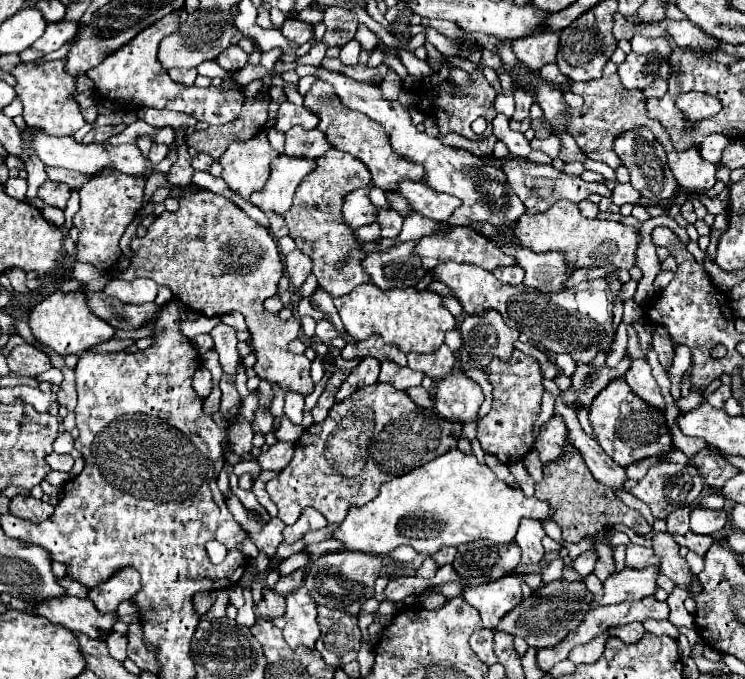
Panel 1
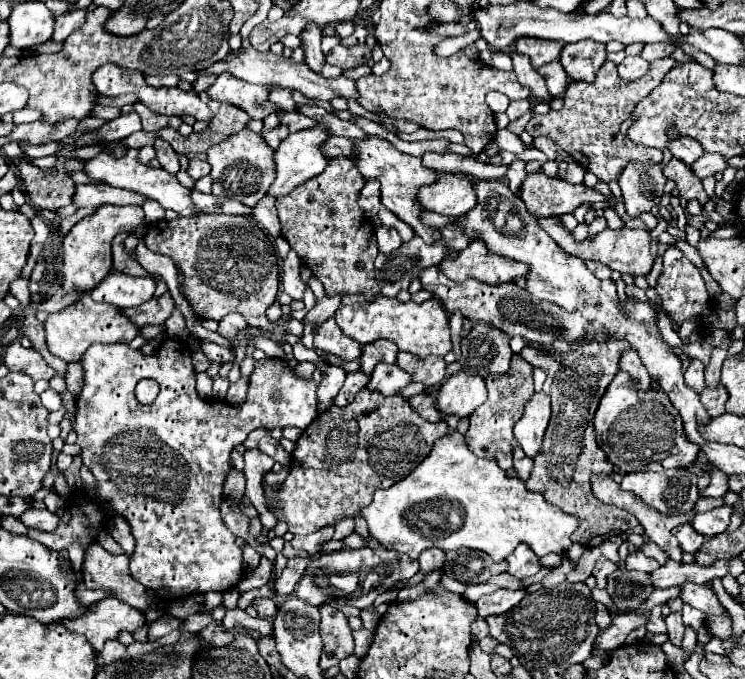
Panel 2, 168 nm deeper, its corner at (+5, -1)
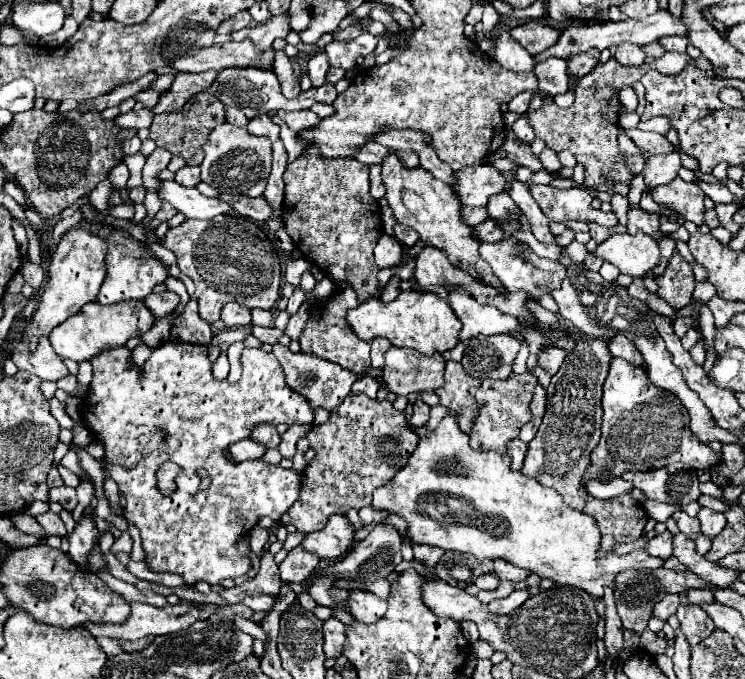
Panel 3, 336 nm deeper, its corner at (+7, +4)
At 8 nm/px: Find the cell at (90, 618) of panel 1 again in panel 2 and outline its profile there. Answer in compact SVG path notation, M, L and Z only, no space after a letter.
M106 597L94 605L90 611L82 615L82 619L64 619L62 625L74 633L80 633L88 639L88 643L100 653L106 639L116 639L120 629L128 629L130 633L144 625L144 613L122 603L116 597Z

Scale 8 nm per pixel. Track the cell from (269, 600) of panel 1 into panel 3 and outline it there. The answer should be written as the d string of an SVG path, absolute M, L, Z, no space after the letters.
M248 596L248 598L244 598L244 604L256 612L260 612L260 610L268 612L268 610L272 610L274 598L272 596Z

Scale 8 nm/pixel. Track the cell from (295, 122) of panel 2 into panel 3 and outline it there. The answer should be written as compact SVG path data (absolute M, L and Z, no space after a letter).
M300 110L300 112L278 112L278 116L288 124L288 128L290 128L292 132L308 130L308 128L316 126L316 122L320 122L320 118L318 118L312 110Z

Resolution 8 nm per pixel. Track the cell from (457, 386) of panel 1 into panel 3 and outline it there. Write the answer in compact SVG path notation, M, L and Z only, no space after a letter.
M446 362L446 374L442 388L436 390L440 404L456 412L458 426L464 434L472 430L472 418L476 418L476 400L470 394L470 388L480 386L480 380L468 376L460 362Z

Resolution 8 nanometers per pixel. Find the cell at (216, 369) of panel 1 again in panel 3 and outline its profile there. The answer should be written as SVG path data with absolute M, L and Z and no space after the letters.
M190 296L186 310L176 318L172 326L172 340L176 342L192 342L192 344L208 344L212 340L210 324L204 324L198 316L196 298Z

